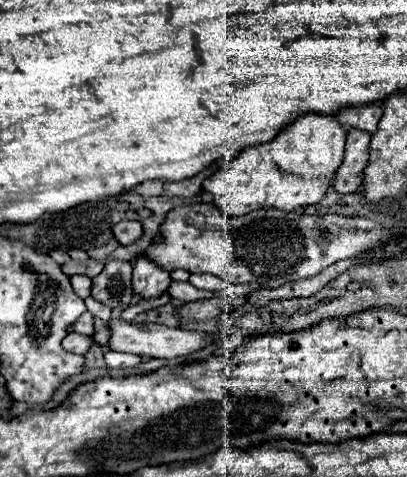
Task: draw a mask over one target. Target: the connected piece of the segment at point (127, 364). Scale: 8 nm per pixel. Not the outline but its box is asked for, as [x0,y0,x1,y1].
[104,350,142,368]

